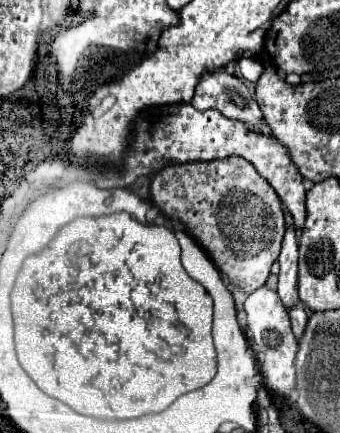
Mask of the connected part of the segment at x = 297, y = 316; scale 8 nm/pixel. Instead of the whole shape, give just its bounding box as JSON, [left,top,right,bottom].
[290,306,308,340]

